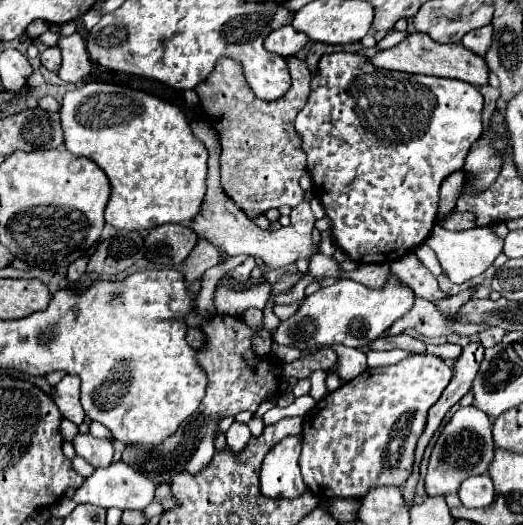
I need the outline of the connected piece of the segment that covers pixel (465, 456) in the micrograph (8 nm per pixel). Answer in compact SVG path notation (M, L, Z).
M461 407L451 421L443 427L427 469L427 479L425 479L425 489L427 495L447 495L447 493L457 493L459 483L471 475L483 475L487 473L487 467L493 459L493 435L491 435L491 419L477 407Z

